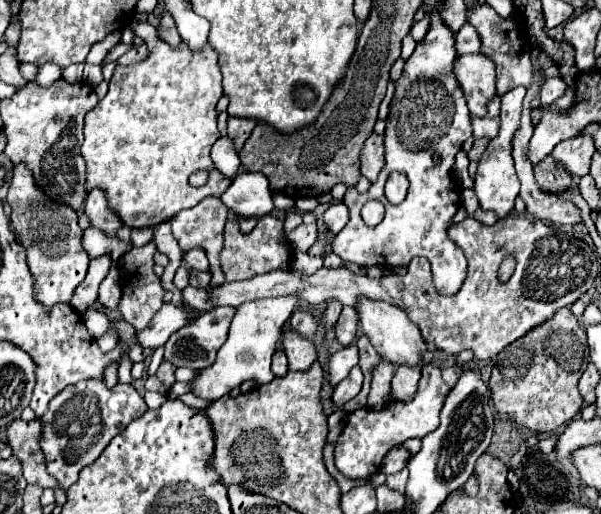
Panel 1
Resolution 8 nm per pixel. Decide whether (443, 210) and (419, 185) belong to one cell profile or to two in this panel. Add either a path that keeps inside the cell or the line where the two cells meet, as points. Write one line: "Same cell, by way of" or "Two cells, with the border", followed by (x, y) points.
Same cell, by way of (429, 195)

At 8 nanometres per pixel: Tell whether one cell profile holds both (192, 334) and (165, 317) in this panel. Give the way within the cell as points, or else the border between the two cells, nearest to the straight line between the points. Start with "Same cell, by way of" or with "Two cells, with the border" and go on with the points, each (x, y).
Two cells, with the border (164, 345), (174, 332), (191, 324), (203, 314)

